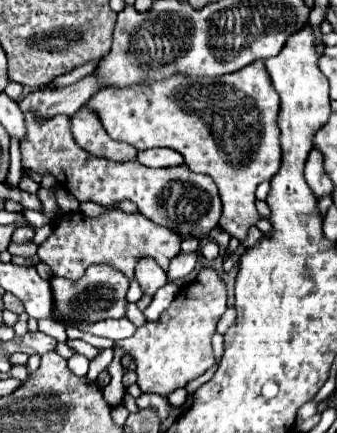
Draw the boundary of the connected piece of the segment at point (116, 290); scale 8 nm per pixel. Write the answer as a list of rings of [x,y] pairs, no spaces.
[[[92,265],[86,271],[86,275],[76,283],[52,277],[50,285],[52,285],[52,293],[54,293],[54,303],[56,303],[56,313],[54,313],[56,321],[66,323],[66,321],[74,321],[74,319],[100,321],[100,319],[108,319],[108,317],[112,317],[112,319],[126,317],[126,307],[128,307],[126,293],[128,293],[130,281],[118,269],[106,267],[106,265]]]

